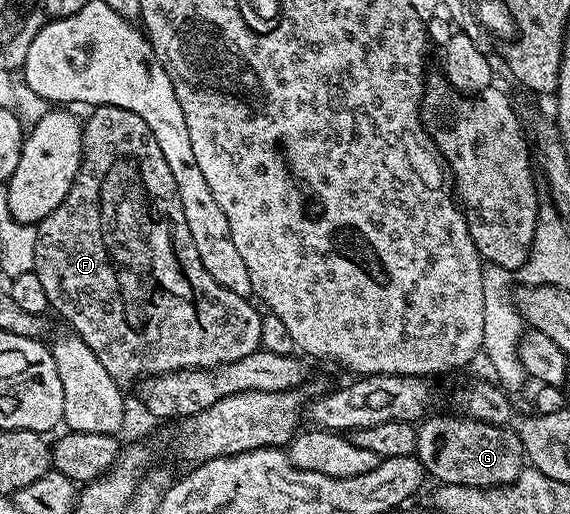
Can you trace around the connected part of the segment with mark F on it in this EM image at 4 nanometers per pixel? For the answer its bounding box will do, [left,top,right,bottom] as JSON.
[32,104,264,386]

